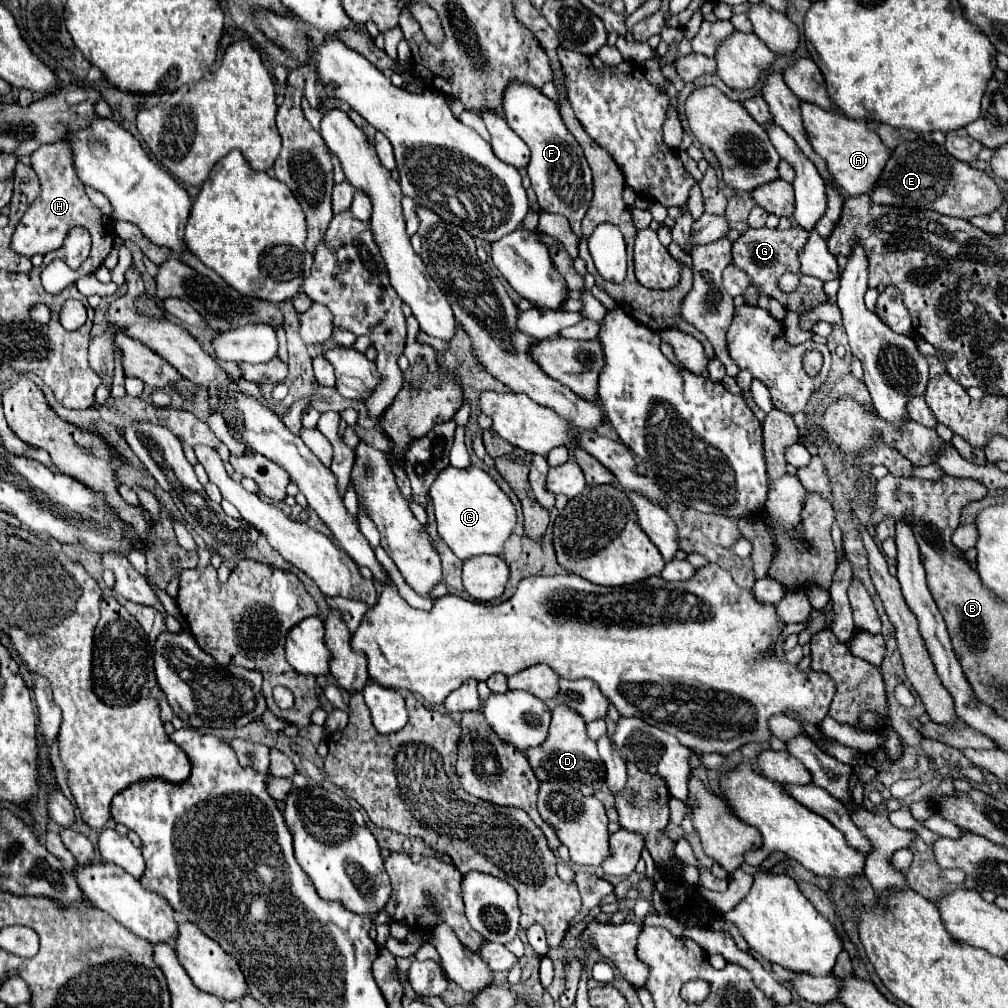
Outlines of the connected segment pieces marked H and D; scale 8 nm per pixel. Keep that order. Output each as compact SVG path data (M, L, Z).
M55 142L55 144L45 144L39 150L35 150L31 154L31 166L39 176L41 182L41 194L39 198L29 206L29 210L23 214L19 226L15 228L15 234L11 238L11 250L19 256L35 256L35 254L47 254L51 250L61 248L65 234L69 232L69 228L73 226L83 226L91 232L93 236L93 246L91 246L91 254L89 258L83 262L83 276L93 274L103 260L107 258L107 254L111 252L113 240L115 240L115 232L113 232L113 220L109 216L105 216L93 206L93 202L87 198L85 194L85 186L83 182L77 178L73 164L71 164L71 154L67 150L67 142Z
M563 704L553 710L547 742L543 742L531 750L525 750L525 754L527 754L527 760L529 760L535 776L539 778L539 782L567 782L569 786L573 786L575 790L579 790L587 796L595 794L605 784L605 766L599 758L597 744L593 740L589 740L583 718L579 714L575 714L575 710L571 710Z

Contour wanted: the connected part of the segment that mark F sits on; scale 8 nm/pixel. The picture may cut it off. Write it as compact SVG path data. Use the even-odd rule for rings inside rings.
M515 82L515 86L507 86L507 94L503 94L503 116L509 128L531 150L527 174L531 178L531 188L535 190L541 210L565 216L577 238L583 238L581 220L593 198L591 170L581 146L563 124L557 104L543 96L541 90L535 90L535 86L519 86Z

